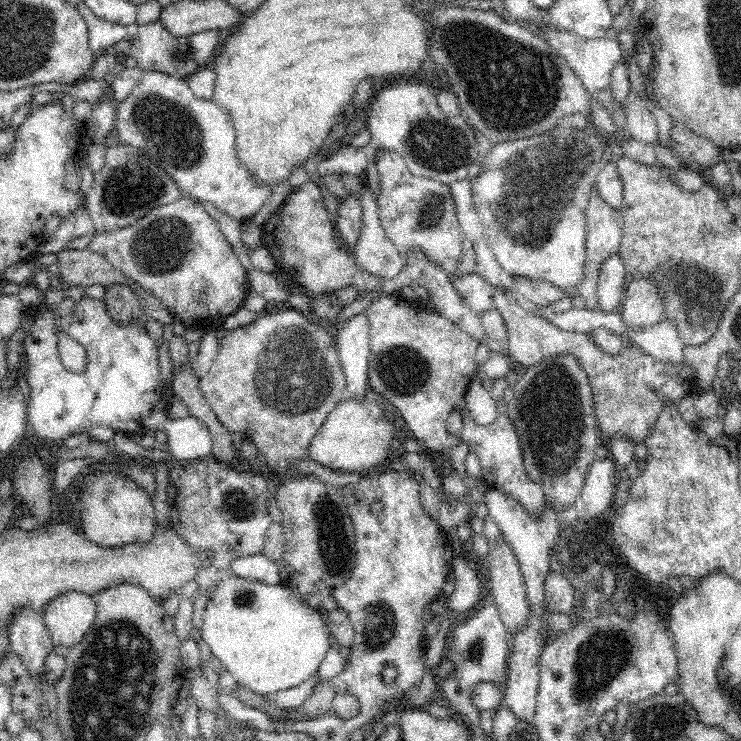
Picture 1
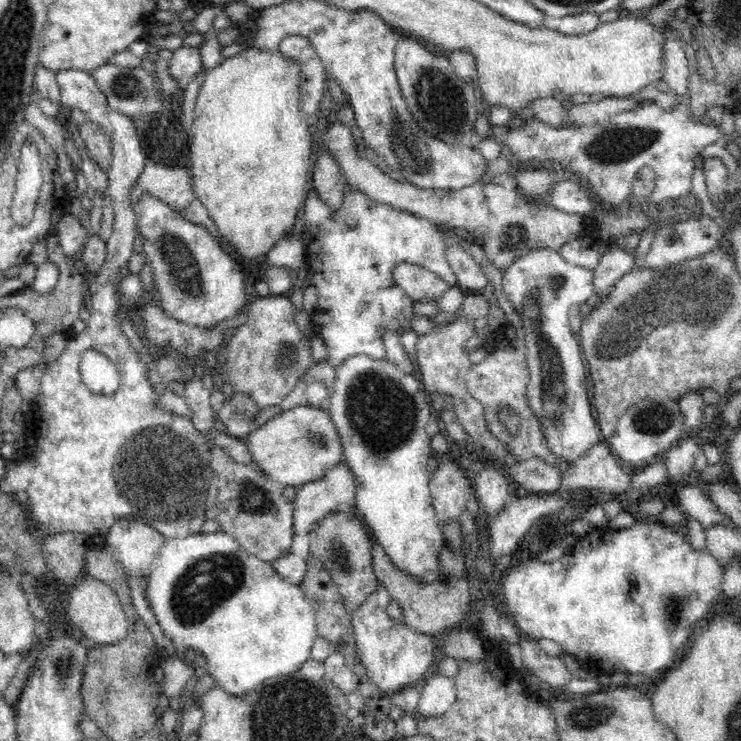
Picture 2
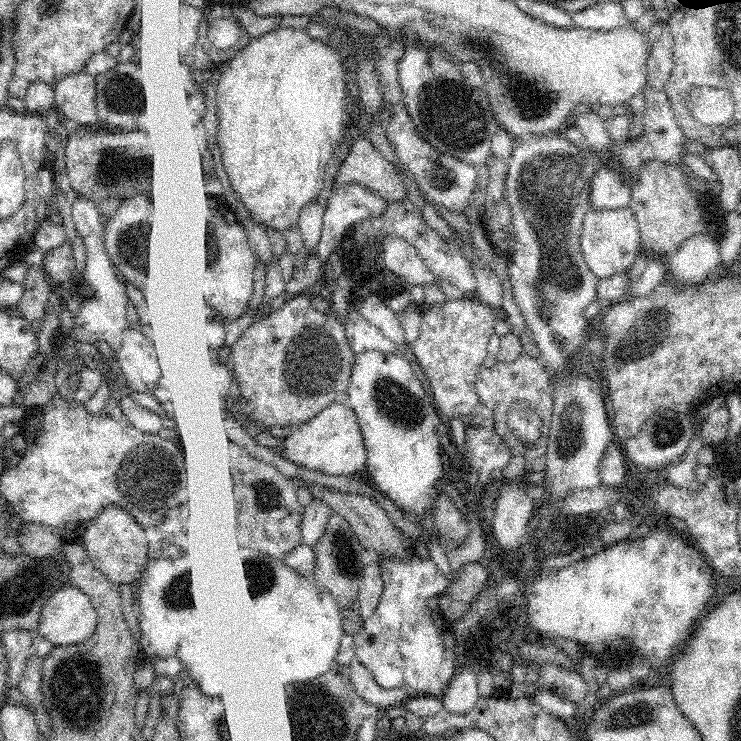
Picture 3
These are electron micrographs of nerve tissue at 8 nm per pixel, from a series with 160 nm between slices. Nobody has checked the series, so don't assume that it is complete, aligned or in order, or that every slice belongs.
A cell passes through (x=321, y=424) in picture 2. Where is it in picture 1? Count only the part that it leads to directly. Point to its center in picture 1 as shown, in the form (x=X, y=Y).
(x=355, y=437)

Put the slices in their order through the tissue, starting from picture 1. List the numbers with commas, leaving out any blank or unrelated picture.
1, 3, 2

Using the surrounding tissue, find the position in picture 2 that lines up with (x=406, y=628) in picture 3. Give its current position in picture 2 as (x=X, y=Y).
(x=389, y=630)

